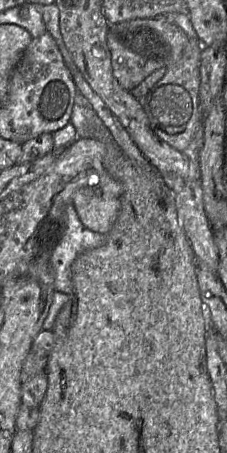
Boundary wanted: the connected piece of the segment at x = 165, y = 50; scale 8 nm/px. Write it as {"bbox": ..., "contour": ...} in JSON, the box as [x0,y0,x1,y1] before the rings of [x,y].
{"bbox":[107,19,188,91],"contour":[[[132,19],[110,24],[107,47],[113,75],[122,88],[131,91],[154,71],[176,63],[181,58],[188,40],[181,28],[166,19]]]}

